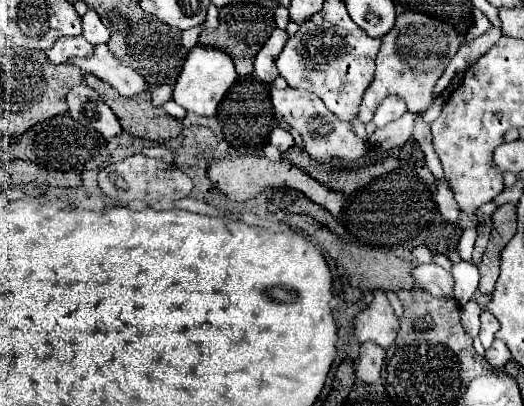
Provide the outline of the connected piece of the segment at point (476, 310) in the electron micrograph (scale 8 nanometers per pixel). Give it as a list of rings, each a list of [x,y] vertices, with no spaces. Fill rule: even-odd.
[[[469,300],[467,304],[461,306],[461,326],[465,328],[465,332],[475,338],[479,334],[479,314],[481,314],[481,308],[475,300]]]

